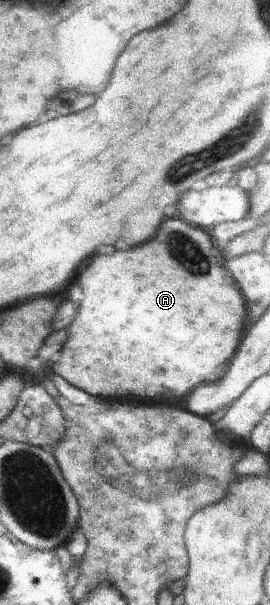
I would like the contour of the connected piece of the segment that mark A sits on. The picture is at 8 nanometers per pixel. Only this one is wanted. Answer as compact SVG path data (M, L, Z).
M166 219L160 225L156 237L150 239L148 243L142 243L142 249L138 245L136 249L116 251L116 253L104 255L104 257L102 255L94 257L94 261L80 275L80 285L82 285L82 291L84 291L84 299L78 303L76 319L68 327L70 335L68 335L68 339L64 343L64 357L62 357L62 351L60 351L60 357L52 367L54 373L58 373L70 385L74 385L78 389L84 389L90 395L96 395L96 397L126 397L126 399L130 397L134 401L172 401L172 399L182 399L196 385L206 383L208 375L212 377L212 373L216 373L216 369L222 367L226 361L230 361L232 355L236 353L238 333L242 331L242 325L244 325L244 319L246 319L244 297L242 297L238 285L232 281L228 269L222 265L222 261L224 261L222 253L216 251L216 245L210 241L208 233L204 229L200 229L200 227L192 227L192 225L184 223L180 219Z

